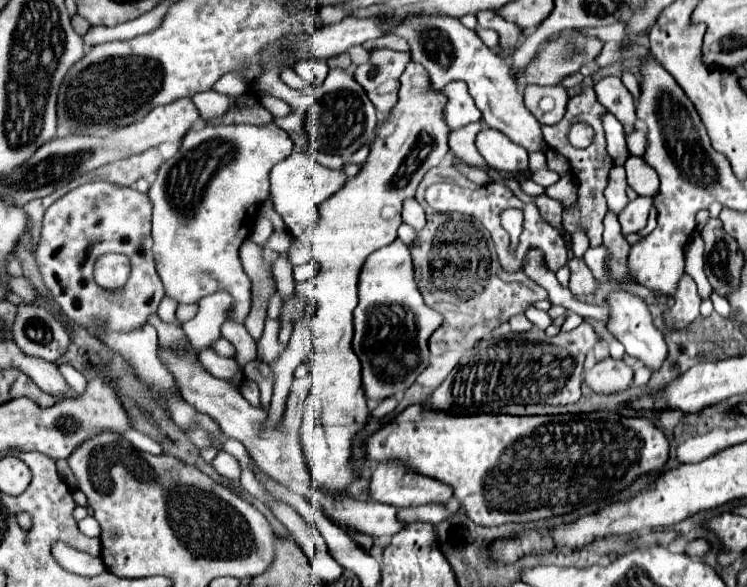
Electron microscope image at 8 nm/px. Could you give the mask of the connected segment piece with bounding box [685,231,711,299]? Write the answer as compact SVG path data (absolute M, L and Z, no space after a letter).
M699 231L693 233L691 241L687 243L687 251L685 251L685 273L693 277L693 281L699 287L699 297L701 299L709 299L711 293L711 285L707 281L705 275L705 243Z

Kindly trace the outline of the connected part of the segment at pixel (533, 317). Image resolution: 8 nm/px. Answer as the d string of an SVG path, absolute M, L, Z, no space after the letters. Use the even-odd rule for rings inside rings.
M529 307L529 309L525 311L525 315L527 315L527 319L529 319L535 327L539 327L539 329L547 329L547 327L553 323L553 319L547 315L547 311L541 311L541 309L535 309L535 307Z

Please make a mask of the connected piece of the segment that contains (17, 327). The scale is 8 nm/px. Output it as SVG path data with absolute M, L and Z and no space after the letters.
M19 305L11 333L25 355L45 361L57 361L69 345L63 323L41 305Z

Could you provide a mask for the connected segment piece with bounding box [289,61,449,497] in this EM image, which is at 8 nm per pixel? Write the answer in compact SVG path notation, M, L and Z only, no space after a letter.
M409 61L403 75L401 75L401 91L399 91L399 103L391 111L391 115L377 125L377 139L371 145L371 153L367 157L367 163L361 167L359 175L355 179L349 179L347 185L335 193L331 199L327 199L321 205L321 219L305 231L309 244L304 244L304 240L298 240L301 247L291 249L291 251L301 251L309 249L311 259L319 259L321 269L319 273L305 281L305 283L295 283L295 293L305 296L306 299L317 301L317 313L313 319L312 341L313 351L307 357L307 363L311 367L313 375L313 389L309 393L309 401L305 405L305 419L303 419L303 429L301 429L301 445L305 453L307 467L311 471L311 485L317 493L327 493L327 495L337 495L337 497L353 497L349 493L349 487L359 481L359 473L353 467L351 461L351 447L353 447L353 437L361 427L365 427L369 409L367 409L367 399L363 395L361 387L361 365L357 355L351 349L351 337L353 337L353 309L359 303L357 297L357 283L359 283L359 273L365 263L365 259L389 245L397 237L397 227L401 225L401 209L403 201L409 197L415 197L415 189L423 175L437 167L443 157L449 151L447 145L447 135L449 127L443 119L443 105L447 99L429 89L429 77L423 65Z

